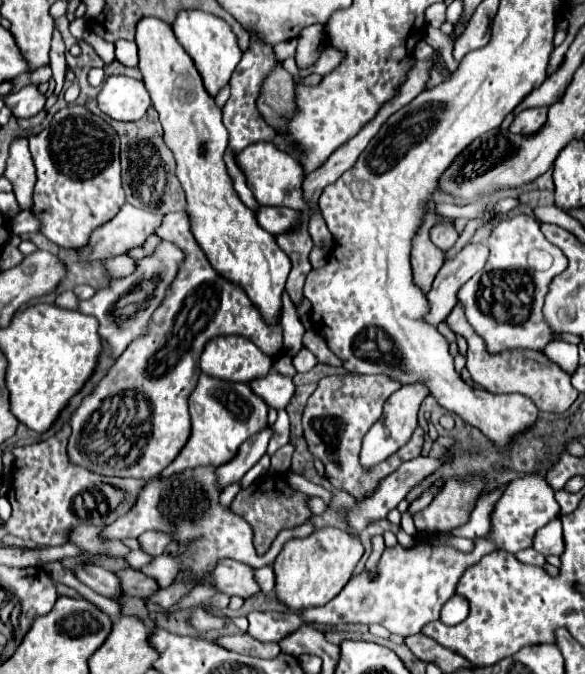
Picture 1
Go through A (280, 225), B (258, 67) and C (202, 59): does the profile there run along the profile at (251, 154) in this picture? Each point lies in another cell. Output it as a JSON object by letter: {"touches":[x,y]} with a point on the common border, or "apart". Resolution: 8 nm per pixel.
{"A":{"touches":[281,206]},"B":{"touches":[252,144]},"C":"apart"}

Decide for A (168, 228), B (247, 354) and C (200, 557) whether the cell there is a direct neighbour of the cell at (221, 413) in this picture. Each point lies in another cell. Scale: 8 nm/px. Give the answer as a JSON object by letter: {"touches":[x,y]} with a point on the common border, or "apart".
{"A":{"touches":[190,423]},"B":{"touches":[223,378]},"C":{"touches":[187,468]}}

